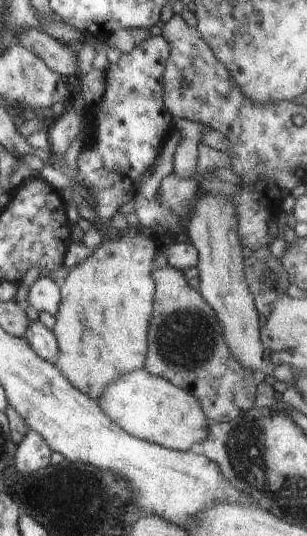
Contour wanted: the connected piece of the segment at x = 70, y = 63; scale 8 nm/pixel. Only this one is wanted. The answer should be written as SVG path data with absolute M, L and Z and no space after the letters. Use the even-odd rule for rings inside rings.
M37 28L25 29L19 34L19 44L37 54L47 64L49 70L57 72L64 78L76 74L77 56L73 54L73 50L46 32L41 32Z

